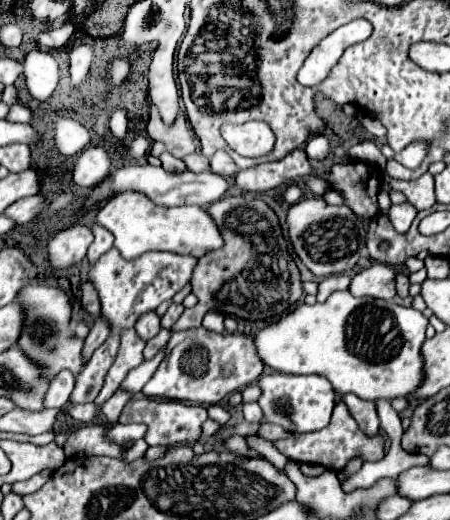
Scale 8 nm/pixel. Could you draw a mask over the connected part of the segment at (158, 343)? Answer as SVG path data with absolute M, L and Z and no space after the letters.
M161 329L161 331L159 331L155 337L151 337L151 339L147 341L145 351L143 351L145 359L151 359L151 357L153 357L157 351L161 351L161 349L167 345L169 337L171 337L171 331L169 331L169 329Z

